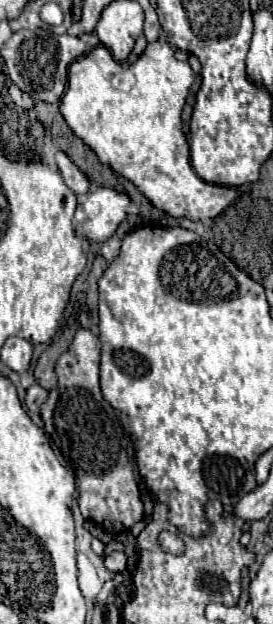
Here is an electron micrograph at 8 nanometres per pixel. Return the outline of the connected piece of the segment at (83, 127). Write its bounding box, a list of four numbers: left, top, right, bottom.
[61,41,237,221]

